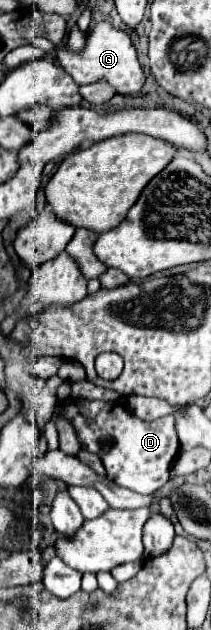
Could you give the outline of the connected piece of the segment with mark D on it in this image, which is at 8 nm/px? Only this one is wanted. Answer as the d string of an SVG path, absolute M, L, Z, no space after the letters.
M74 398L62 404L66 418L78 430L82 448L100 456L108 480L138 494L154 494L168 482L172 462L178 454L180 440L174 432L174 418L164 416L154 422L144 422L122 406L124 404Z

